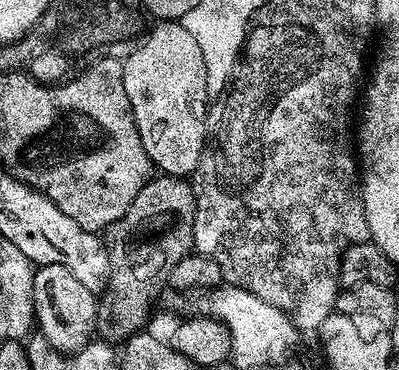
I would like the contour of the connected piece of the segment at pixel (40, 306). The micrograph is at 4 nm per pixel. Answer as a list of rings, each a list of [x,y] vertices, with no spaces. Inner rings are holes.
[[[41,264],[35,269],[32,277],[34,322],[39,333],[59,352],[75,354],[93,339],[98,328],[96,300],[97,293],[86,290],[86,286],[82,286],[82,282],[78,282],[78,278],[74,278],[74,274],[66,270],[66,266]]]

